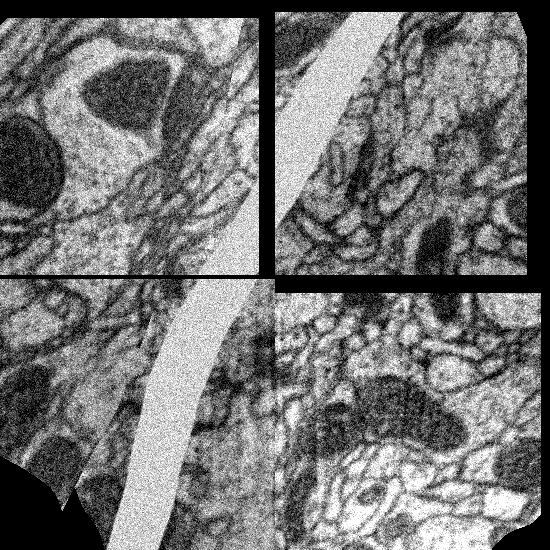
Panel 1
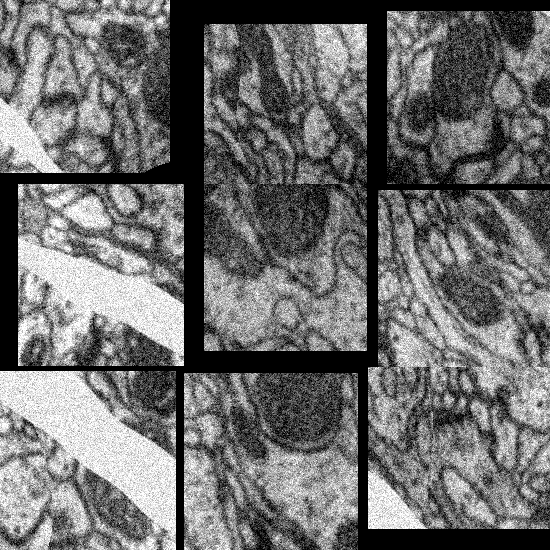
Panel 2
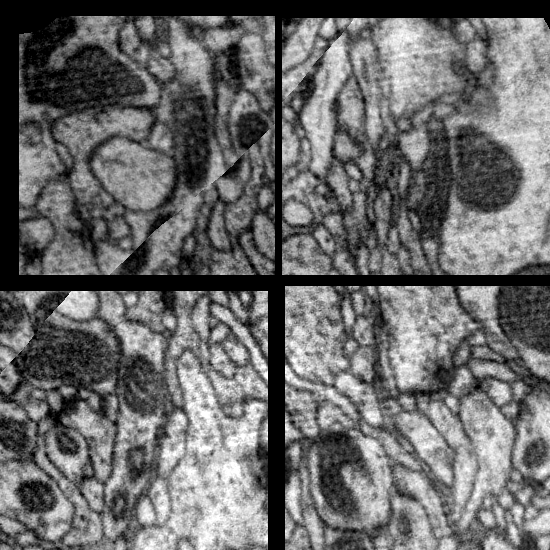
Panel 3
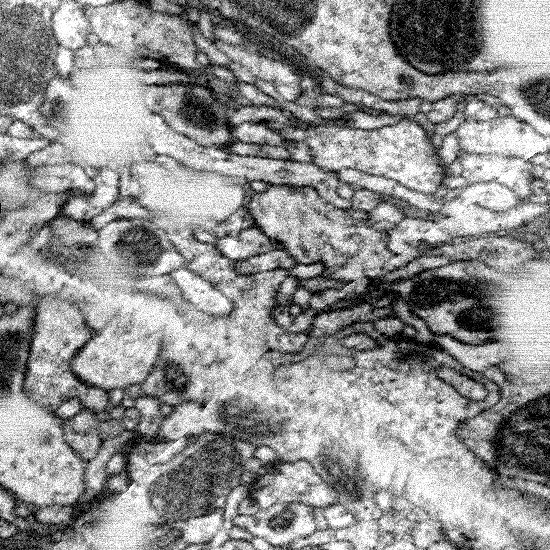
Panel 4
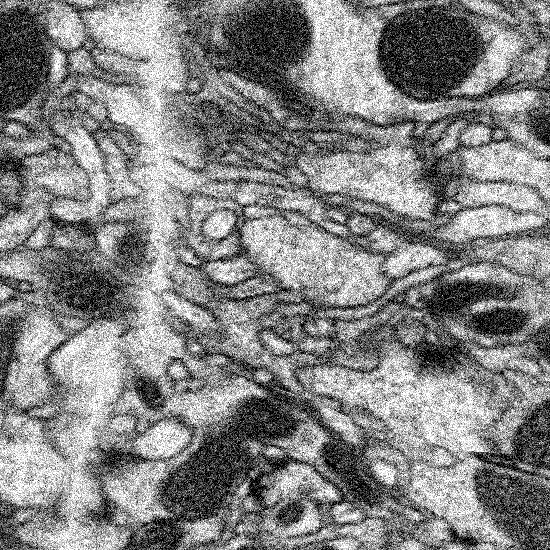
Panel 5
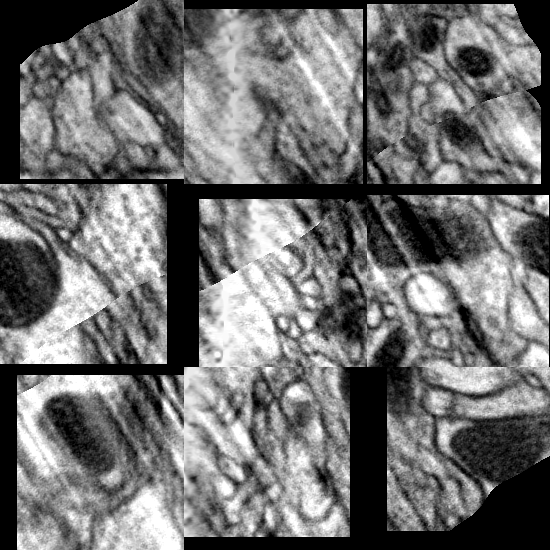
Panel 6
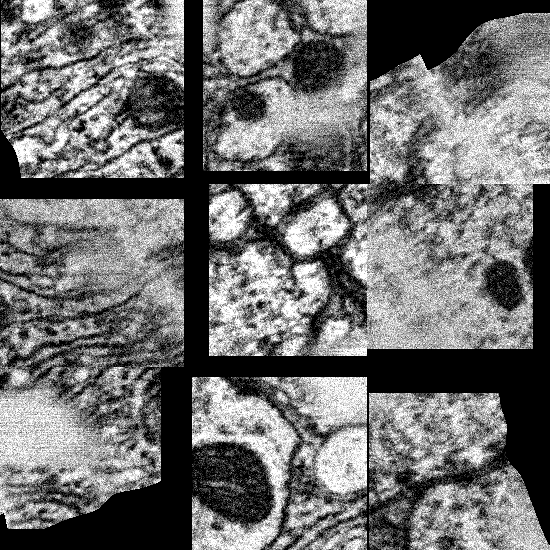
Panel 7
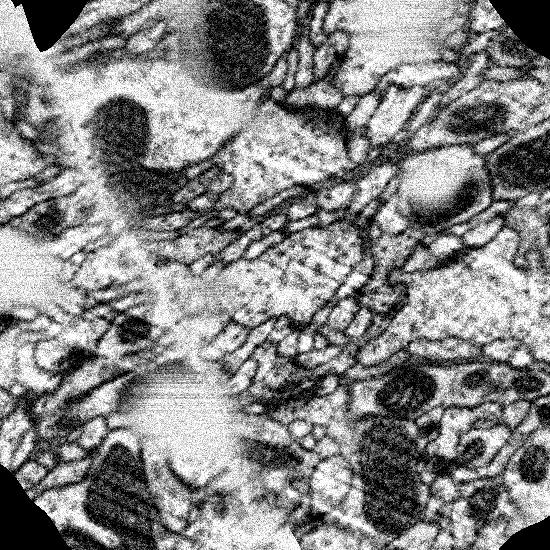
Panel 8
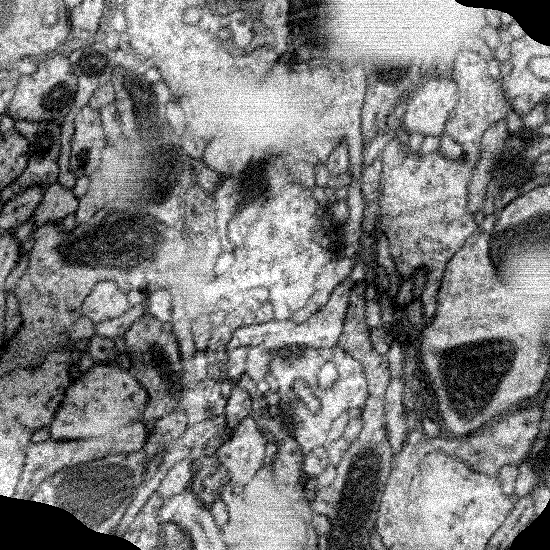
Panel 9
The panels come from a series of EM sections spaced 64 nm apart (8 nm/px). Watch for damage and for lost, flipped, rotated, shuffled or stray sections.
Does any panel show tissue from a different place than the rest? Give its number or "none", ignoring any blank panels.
7

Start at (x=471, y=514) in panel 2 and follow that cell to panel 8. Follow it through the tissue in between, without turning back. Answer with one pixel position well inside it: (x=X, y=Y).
(x=240, y=383)

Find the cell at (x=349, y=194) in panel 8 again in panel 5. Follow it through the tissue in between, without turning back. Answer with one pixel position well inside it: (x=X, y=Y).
(x=383, y=242)

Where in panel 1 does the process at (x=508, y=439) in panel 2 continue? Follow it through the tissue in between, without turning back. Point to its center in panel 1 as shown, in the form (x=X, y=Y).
(x=350, y=221)

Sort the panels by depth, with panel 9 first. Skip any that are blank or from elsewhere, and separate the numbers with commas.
9, 1, 6, 8, 3, 5, 4, 2

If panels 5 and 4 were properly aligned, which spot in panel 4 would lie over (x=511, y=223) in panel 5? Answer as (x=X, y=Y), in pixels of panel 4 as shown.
(x=490, y=221)

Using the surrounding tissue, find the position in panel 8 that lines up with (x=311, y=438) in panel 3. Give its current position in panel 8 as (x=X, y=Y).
(x=416, y=232)

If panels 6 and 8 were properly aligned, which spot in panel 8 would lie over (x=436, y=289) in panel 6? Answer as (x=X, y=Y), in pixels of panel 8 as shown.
(x=336, y=486)

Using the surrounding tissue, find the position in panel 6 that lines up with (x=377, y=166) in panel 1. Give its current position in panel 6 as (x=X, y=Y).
(x=272, y=423)

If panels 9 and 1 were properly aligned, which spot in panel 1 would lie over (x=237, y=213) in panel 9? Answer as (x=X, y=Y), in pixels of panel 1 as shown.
(x=286, y=356)

